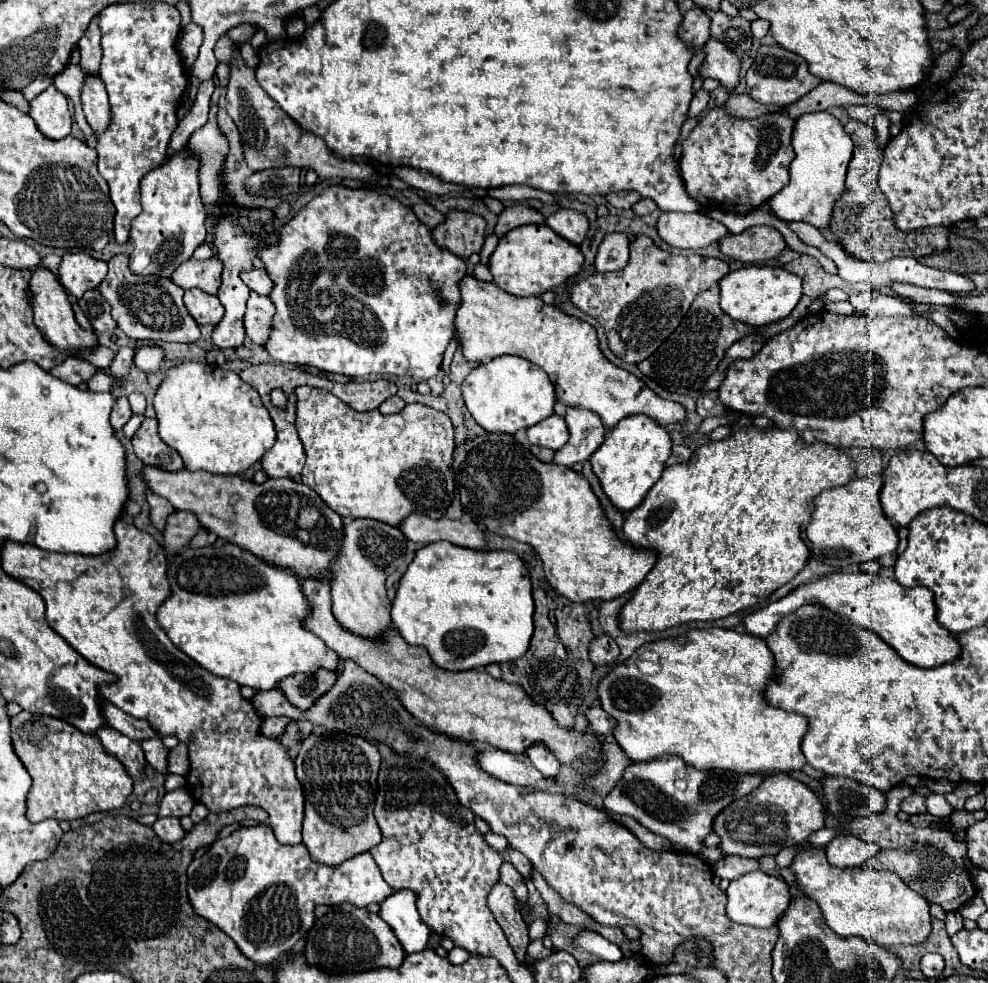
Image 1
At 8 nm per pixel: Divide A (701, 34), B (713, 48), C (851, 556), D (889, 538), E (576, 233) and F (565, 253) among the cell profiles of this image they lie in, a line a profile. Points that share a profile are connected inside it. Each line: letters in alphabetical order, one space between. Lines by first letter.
A
B
C D
E
F

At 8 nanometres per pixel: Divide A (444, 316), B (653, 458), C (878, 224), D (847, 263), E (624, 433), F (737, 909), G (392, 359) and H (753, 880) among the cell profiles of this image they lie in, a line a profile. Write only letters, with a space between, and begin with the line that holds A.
A G
B E
C
D
F H

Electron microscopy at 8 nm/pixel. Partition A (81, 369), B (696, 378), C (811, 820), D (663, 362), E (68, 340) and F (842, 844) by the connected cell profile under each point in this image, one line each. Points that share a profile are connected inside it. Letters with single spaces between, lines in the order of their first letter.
A
B D
C
E
F

